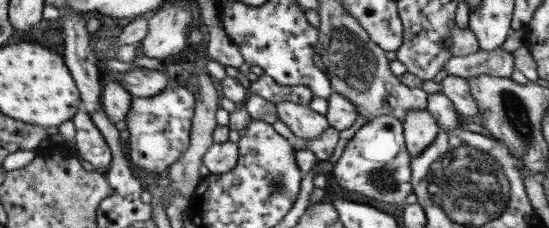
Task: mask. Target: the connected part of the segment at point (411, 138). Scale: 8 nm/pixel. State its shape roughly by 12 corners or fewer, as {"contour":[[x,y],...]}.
{"contour":[[429,110],[407,113],[404,135],[412,159],[441,131]]}

